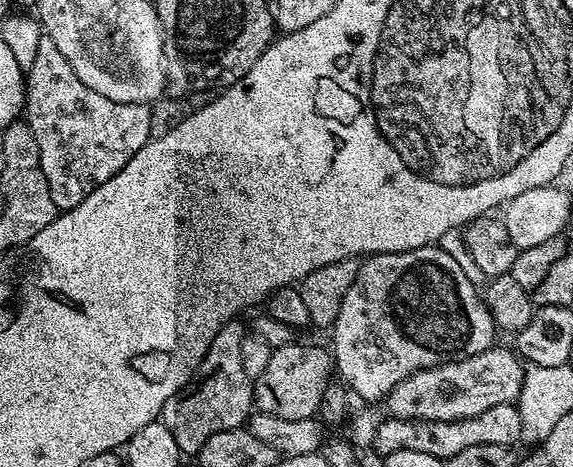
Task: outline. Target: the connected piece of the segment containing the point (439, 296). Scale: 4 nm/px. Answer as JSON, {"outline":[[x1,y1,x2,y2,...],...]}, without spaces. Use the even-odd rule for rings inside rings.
{"outline":[[426,244,416,250,404,250,403,252,375,252,372,256,367,256,359,263,356,282,352,282,352,287,348,289,348,294,344,294,344,302,340,306,340,314,336,314,336,322,332,329,334,335,334,348,332,347,332,364,342,377,341,383,346,388,356,390,368,402,374,399,384,398,393,388,404,378,408,378,414,372,419,372,425,368,435,368,438,364,447,364,453,360,463,360,465,356,475,356,484,350,488,350,495,343,494,334,496,327,492,314,486,308,486,303,480,295,479,289,474,289,474,284,470,281,468,273,462,269,462,264,450,252,445,252,442,246]]}

